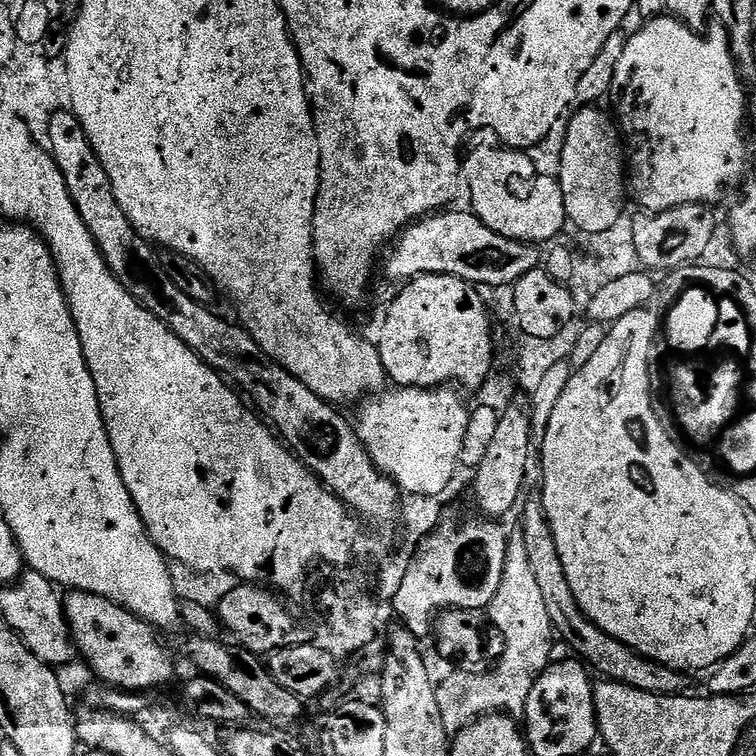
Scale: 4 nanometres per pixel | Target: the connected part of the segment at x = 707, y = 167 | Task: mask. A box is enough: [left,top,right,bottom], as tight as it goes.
[610,14,748,214]

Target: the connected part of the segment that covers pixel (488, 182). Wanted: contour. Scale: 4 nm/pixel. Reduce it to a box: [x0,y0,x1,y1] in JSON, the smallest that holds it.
[461,146,568,244]

